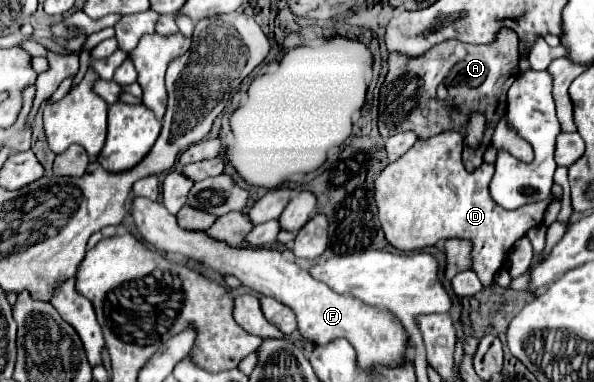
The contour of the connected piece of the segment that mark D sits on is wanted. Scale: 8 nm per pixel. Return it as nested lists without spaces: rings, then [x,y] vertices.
[[[449,130],[441,132],[429,140],[417,140],[415,146],[405,152],[401,158],[391,162],[375,180],[375,204],[379,212],[379,222],[385,232],[387,242],[401,252],[415,252],[427,246],[435,246],[439,240],[447,238],[463,238],[471,242],[471,270],[477,274],[485,288],[491,286],[495,274],[507,262],[515,240],[527,234],[529,228],[539,226],[544,220],[544,213],[551,202],[558,201],[553,194],[543,201],[525,204],[515,210],[505,210],[493,202],[489,196],[489,180],[493,176],[493,164],[481,164],[475,172],[467,172],[461,162],[463,152],[463,136],[461,132]]]

